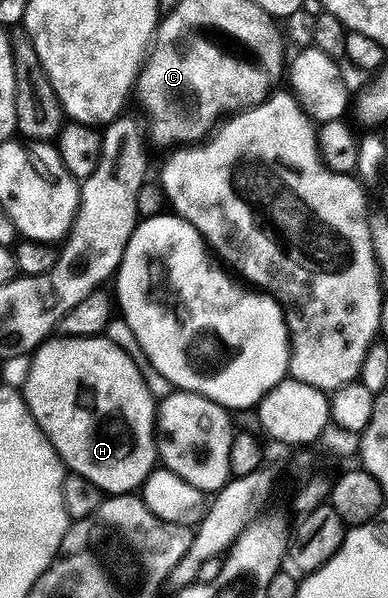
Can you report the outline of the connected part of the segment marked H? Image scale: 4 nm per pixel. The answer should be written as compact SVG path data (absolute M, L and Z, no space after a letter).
M60 334L45 340L31 353L27 361L28 373L24 376L22 395L34 422L38 422L38 426L60 455L65 469L73 476L81 476L94 482L94 486L98 486L101 493L122 496L135 493L153 468L157 467L158 400L157 397L152 397L152 392L148 389L139 366L132 361L131 354L106 337L104 334L99 336Z

